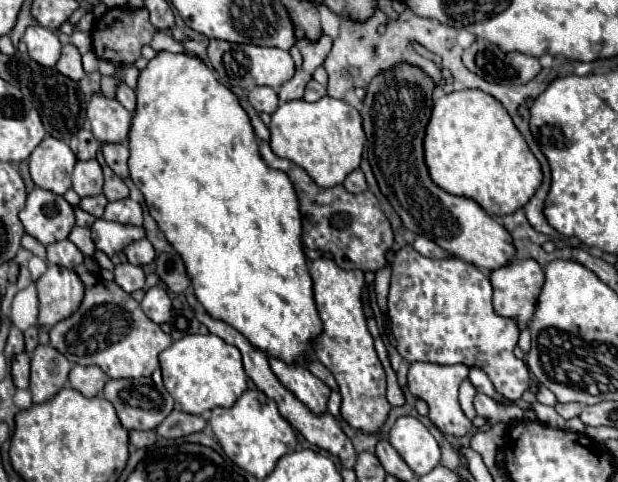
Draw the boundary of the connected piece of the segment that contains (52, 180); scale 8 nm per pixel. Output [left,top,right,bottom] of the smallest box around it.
[29,135,77,195]

